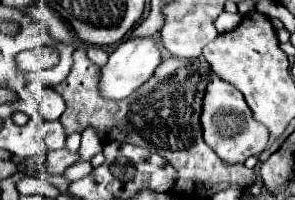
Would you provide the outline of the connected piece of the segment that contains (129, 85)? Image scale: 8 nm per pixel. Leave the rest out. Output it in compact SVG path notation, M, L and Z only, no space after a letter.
M128 38L102 68L100 92L106 98L120 100L138 90L158 68L160 48L156 38Z

